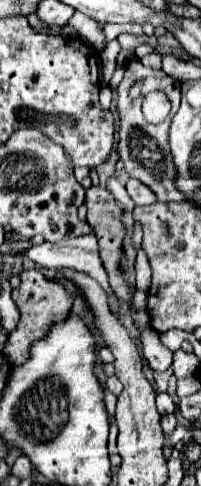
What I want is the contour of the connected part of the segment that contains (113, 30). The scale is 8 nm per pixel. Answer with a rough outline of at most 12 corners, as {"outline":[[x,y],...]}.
{"outline":[[103,25],[107,41],[121,33],[143,33],[139,25]]}

